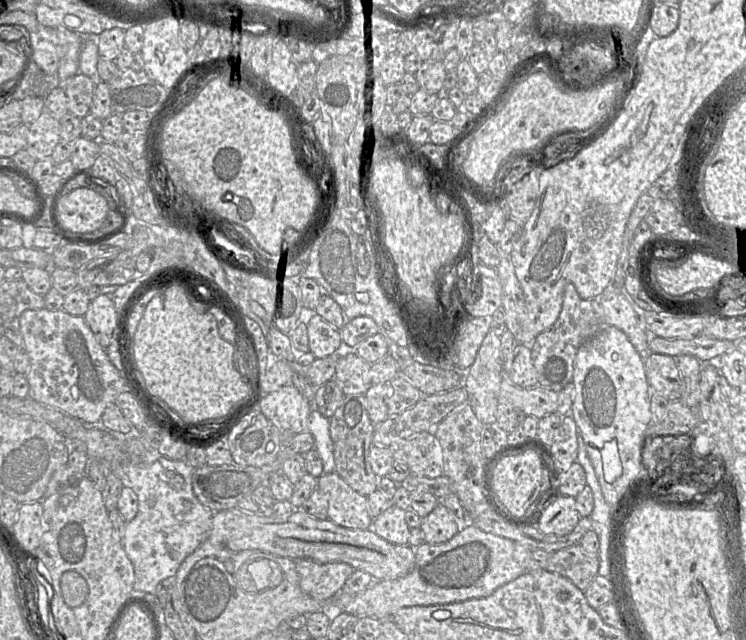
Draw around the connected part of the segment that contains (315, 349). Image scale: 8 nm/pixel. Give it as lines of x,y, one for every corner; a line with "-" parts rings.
318,314
309,320
307,332
309,350
316,358
332,355
343,345
340,330

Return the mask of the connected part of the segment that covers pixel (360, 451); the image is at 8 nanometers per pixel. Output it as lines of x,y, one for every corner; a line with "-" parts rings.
364,394
346,395
342,404
329,418
329,431
333,446
334,472
351,488
367,496
378,488
379,477
369,469
370,449
373,447
375,425
369,418

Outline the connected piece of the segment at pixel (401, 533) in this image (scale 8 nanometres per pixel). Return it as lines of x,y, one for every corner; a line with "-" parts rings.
390,506
373,519
371,529
381,538
397,545
408,545
410,528
405,521
406,510

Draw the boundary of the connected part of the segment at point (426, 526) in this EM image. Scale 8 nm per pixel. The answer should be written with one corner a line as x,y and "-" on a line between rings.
438,504
427,516
423,517
420,528
425,535
426,543
439,544
451,539
462,526
444,505

